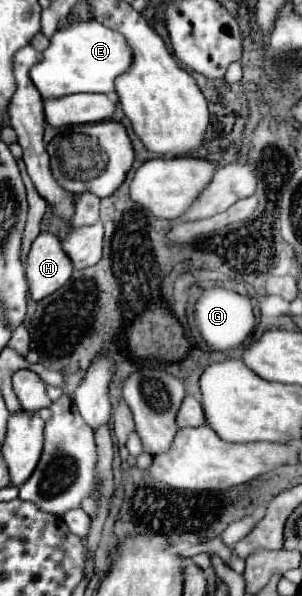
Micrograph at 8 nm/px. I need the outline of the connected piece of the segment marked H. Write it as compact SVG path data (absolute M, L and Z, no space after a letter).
M41 232L31 244L25 270L29 294L39 302L71 280L73 264L61 248L61 240L51 232Z

